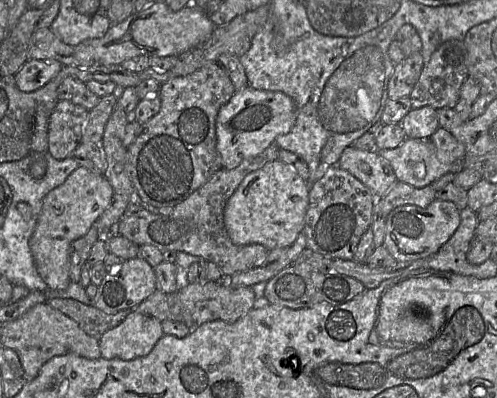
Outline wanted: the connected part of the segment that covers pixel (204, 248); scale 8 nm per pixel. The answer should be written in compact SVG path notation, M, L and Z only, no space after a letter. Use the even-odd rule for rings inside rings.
M274 142L261 154L243 160L237 167L218 170L189 197L175 205L170 215L153 214L143 209L133 214L125 214L116 225L117 234L125 236L139 246L153 245L160 251L182 251L212 261L221 269L224 278L261 264L269 250L261 244L234 244L225 227L224 210L228 199L244 177L278 160L279 150L279 146Z

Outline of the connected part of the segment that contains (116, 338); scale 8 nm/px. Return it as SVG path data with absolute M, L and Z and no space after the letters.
M131 312L118 326L99 339L104 359L133 360L146 356L164 335L161 321L139 312Z

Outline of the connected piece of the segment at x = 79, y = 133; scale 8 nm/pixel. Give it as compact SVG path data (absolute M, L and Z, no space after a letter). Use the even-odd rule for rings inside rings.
M67 100L58 101L48 123L48 152L56 159L72 157L81 144L89 111Z

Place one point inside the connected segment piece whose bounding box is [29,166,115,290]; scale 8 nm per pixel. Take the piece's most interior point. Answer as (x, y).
(68, 211)

